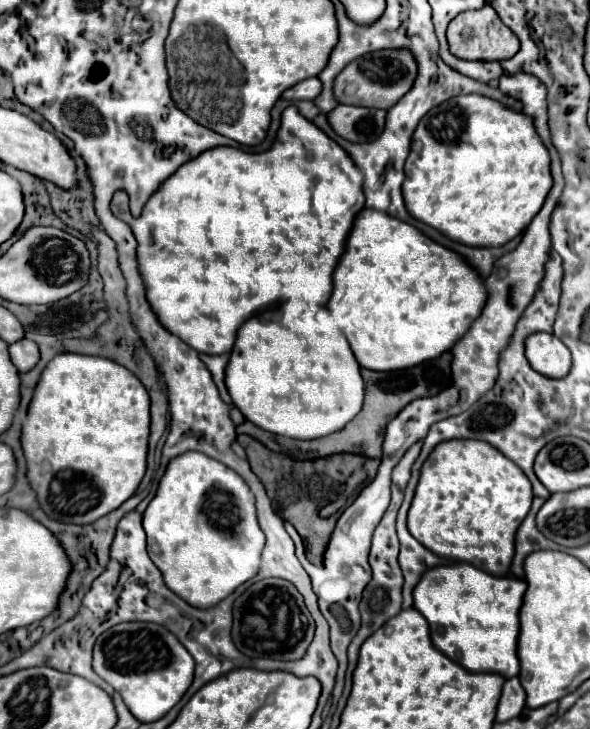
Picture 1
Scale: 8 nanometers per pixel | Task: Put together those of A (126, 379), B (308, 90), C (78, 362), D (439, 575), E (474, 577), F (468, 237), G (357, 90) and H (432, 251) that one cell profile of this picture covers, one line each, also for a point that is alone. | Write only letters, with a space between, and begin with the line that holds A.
A C
B
D E
F
G
H

